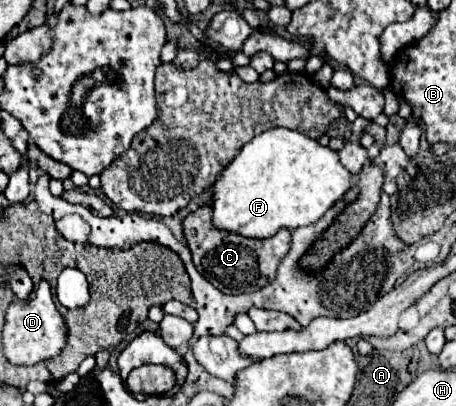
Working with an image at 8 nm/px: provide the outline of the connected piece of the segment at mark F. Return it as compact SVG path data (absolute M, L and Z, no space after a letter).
M271 128L255 136L239 156L227 164L217 182L213 184L213 224L221 230L229 230L249 238L269 238L279 228L295 230L317 222L343 194L351 188L351 172L339 162L339 154L329 146L321 146L317 140L289 128Z

